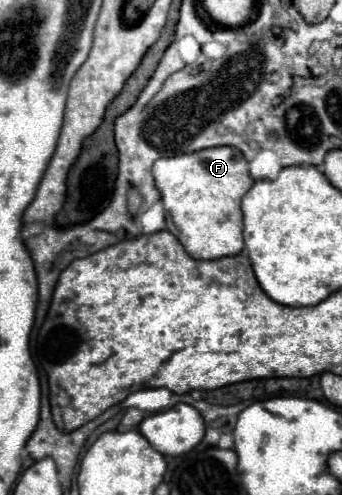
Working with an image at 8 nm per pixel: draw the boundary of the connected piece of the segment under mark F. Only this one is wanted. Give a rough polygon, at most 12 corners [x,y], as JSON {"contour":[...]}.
{"contour":[[241,150],[159,158],[161,202],[195,260],[243,250]]}

